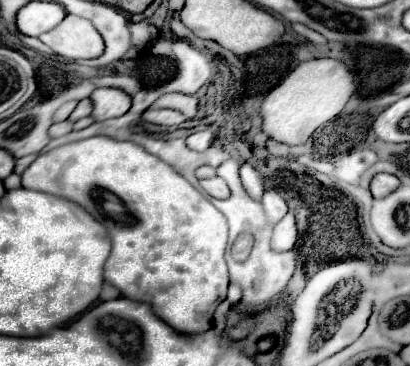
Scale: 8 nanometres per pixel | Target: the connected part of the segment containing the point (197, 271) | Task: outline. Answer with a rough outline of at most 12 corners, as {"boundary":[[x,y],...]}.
{"boundary":[[135,142],[41,154],[23,188],[111,236],[105,280],[183,334],[227,296],[225,216]]}

